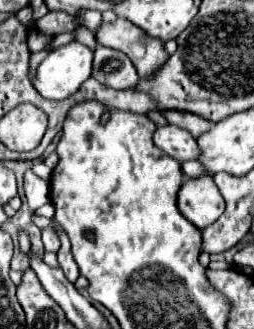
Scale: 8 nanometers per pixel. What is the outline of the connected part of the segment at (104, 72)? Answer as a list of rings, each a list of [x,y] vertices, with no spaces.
[[[99,46],[93,58],[93,78],[115,90],[135,88],[139,82],[133,62],[123,54],[107,46]]]

